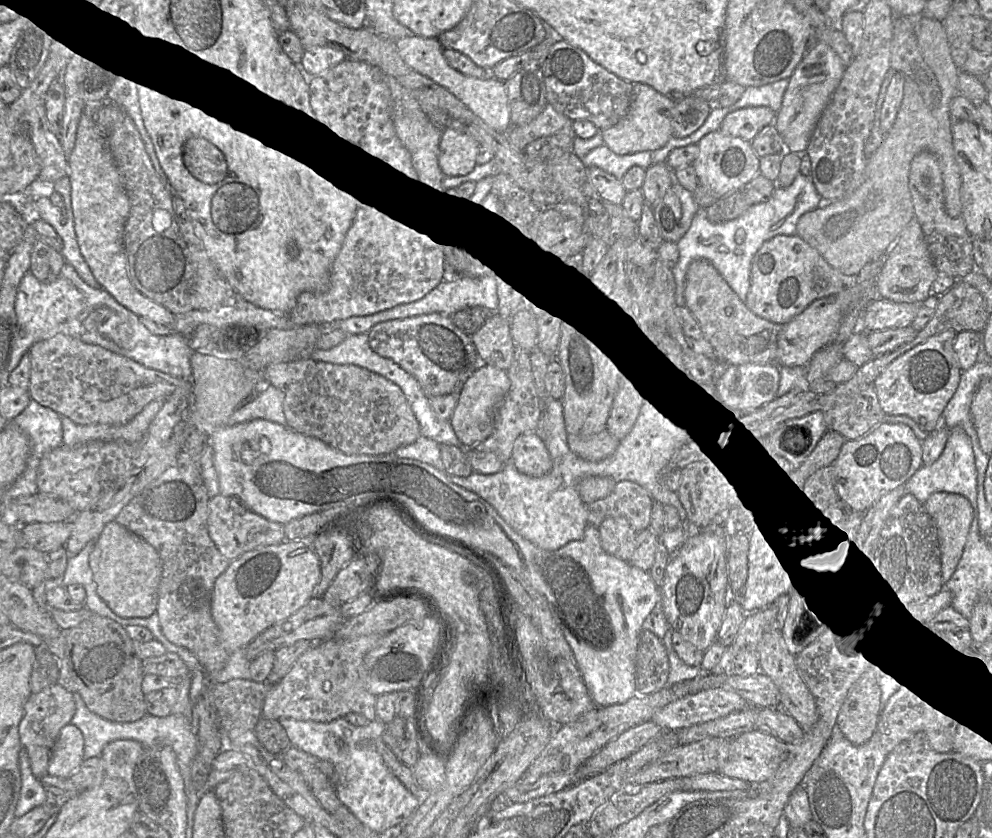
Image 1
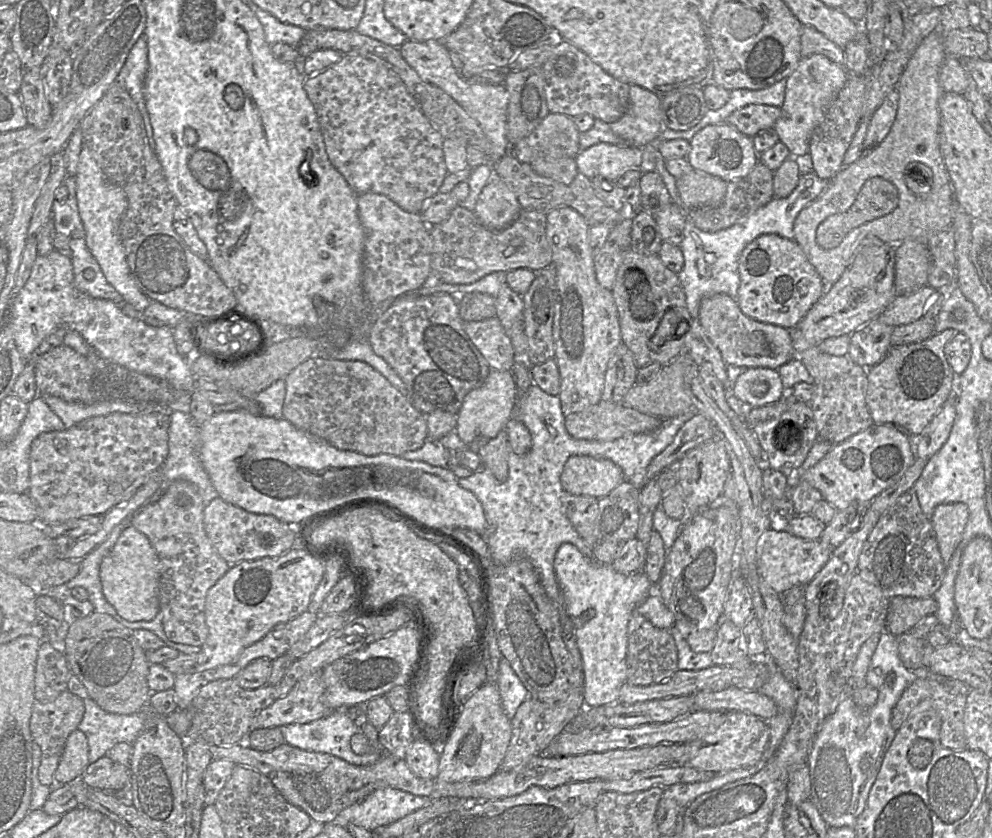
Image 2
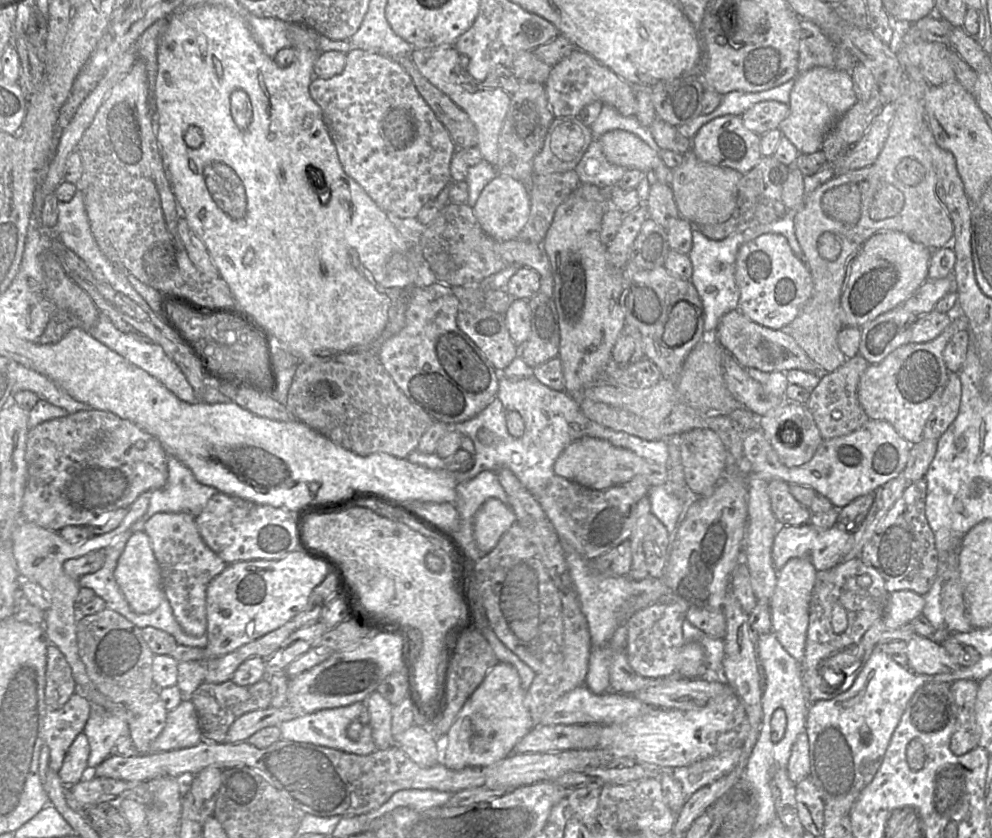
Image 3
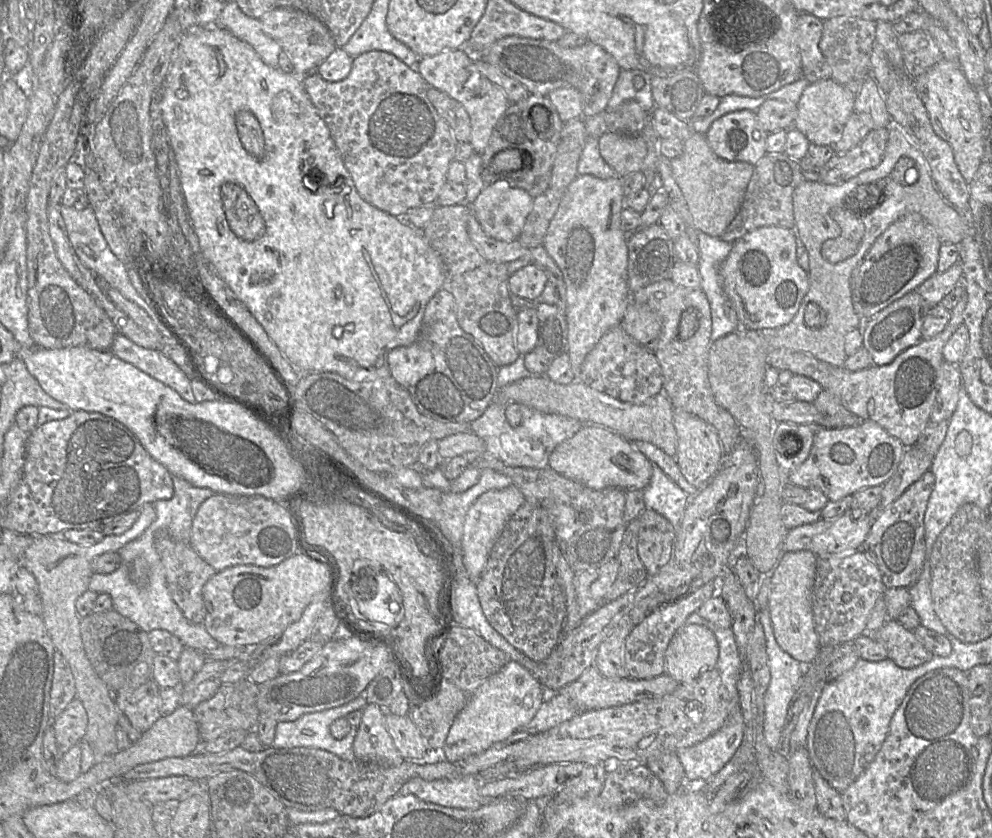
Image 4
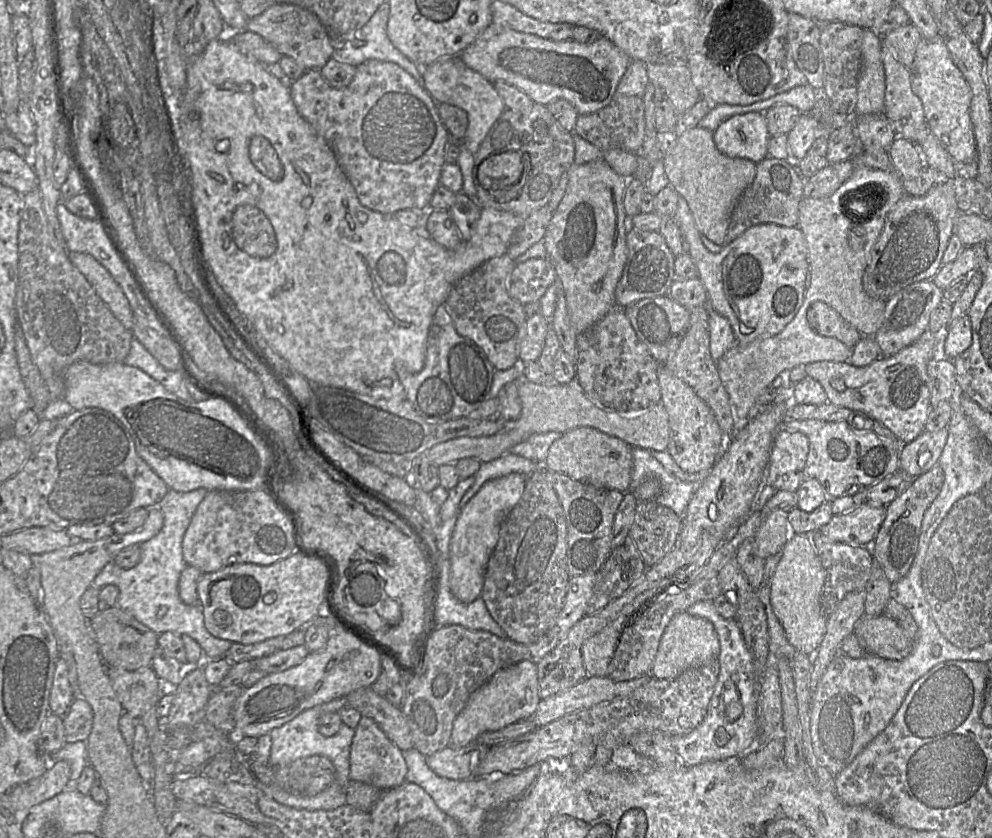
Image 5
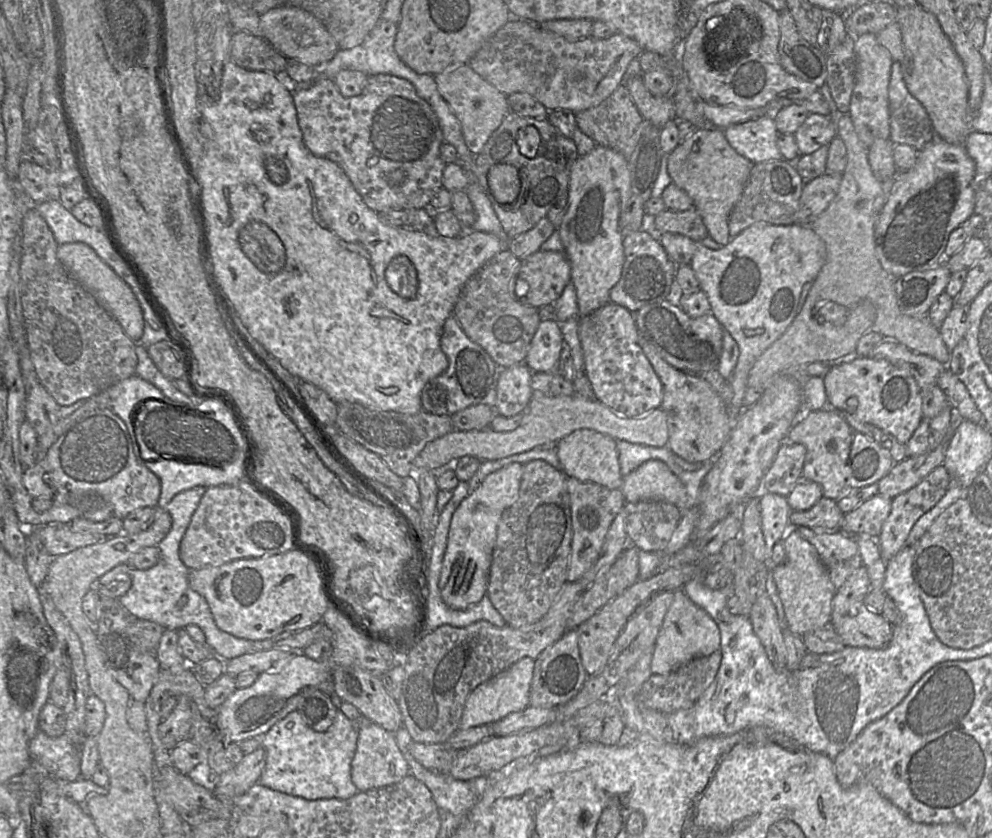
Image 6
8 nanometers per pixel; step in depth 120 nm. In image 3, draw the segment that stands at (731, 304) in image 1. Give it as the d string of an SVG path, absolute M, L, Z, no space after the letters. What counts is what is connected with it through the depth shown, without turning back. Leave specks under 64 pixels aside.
M738 309L732 310L721 317L714 337L722 348L744 368L755 368L762 372L797 369L822 375L821 367L814 362L796 343L794 338L781 330L774 330L759 325L745 317Z

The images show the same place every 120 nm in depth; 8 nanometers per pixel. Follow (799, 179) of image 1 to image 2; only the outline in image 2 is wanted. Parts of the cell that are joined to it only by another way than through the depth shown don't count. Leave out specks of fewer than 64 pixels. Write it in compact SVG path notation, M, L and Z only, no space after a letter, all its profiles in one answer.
M814 173L800 175L798 184L790 195L785 198L774 197L746 219L717 232L704 232L692 222L686 221L684 238L678 245L684 257L684 265L678 277L686 295L686 304L691 317L699 317L701 301L705 297L726 294L737 299L740 286L739 256L743 249L764 234L777 234L785 239L794 240L793 225L796 216L826 190L829 182L830 180L821 179Z

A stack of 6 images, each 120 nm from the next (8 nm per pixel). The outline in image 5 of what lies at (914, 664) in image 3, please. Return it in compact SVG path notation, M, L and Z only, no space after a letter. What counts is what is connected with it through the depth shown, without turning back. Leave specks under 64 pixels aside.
M881 614L864 616L854 631L866 653L891 660L907 657L913 649L913 640L908 638L897 620Z

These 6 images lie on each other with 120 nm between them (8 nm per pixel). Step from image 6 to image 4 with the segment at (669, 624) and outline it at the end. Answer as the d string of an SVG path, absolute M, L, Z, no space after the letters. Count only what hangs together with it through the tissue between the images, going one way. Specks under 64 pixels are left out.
M684 624L673 635L665 652L665 674L678 683L690 682L715 668L718 645L713 632L701 625Z

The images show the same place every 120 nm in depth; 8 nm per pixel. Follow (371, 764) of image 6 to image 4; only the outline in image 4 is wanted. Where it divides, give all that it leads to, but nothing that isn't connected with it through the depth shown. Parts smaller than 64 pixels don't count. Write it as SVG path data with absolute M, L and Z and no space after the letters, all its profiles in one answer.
M367 703L353 742L355 758L386 766L399 766L405 760L397 750L386 727L386 710Z

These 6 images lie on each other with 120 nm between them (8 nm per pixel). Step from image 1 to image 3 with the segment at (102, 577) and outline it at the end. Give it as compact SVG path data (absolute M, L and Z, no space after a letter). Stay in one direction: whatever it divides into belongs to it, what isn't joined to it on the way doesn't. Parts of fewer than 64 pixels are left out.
M144 531L133 533L126 542L114 570L114 579L130 608L137 614L154 611L164 599L160 568Z

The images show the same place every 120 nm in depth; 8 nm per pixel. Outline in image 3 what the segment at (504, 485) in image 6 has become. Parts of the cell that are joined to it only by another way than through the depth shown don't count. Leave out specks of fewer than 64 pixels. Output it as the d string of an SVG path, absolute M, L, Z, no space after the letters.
M496 498L486 500L474 521L474 539L479 551L488 554L515 522L516 516L510 505Z

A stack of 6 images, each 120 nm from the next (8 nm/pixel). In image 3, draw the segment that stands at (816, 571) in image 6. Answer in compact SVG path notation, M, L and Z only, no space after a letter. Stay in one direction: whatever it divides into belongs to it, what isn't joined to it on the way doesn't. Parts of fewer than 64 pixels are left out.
M791 558L776 575L776 587L769 602L771 630L789 655L800 663L805 652L809 602L815 583L816 569L808 559Z

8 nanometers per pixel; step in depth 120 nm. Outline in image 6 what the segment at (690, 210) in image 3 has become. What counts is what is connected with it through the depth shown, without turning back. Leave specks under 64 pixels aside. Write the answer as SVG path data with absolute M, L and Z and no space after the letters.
M695 129L667 154L667 172L672 183L692 199L693 207L698 210L709 237L721 246L731 239L729 216L741 197L753 166L749 159L730 146L720 129Z

